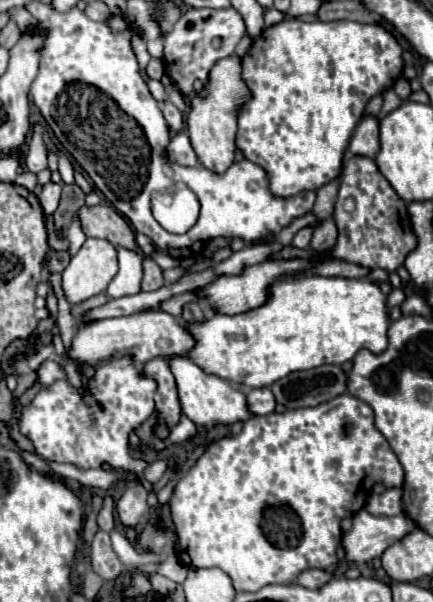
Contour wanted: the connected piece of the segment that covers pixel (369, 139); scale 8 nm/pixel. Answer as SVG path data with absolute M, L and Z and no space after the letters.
M364 115L350 139L350 151L354 155L366 155L374 157L378 153L378 117L376 115Z

